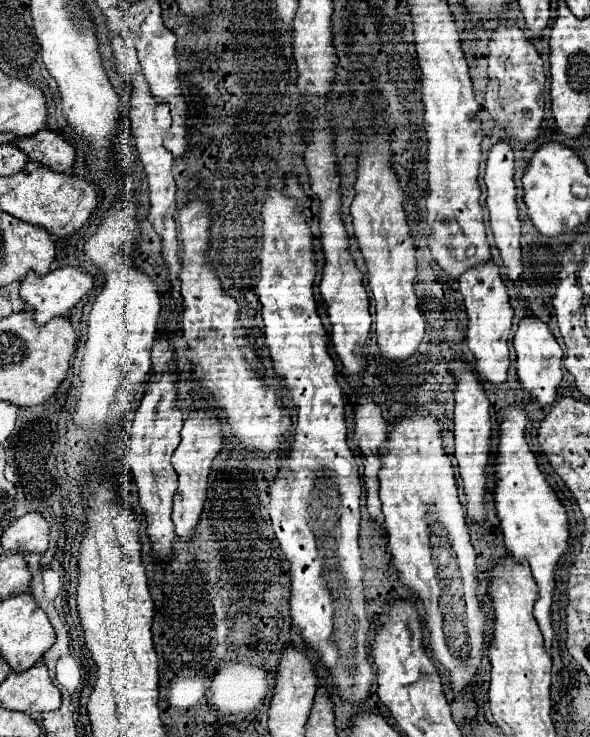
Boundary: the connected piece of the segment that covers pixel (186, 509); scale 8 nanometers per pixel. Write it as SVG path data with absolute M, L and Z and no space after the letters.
M189 413L189 417L185 419L185 425L183 425L183 431L181 431L181 443L171 457L173 469L179 479L179 487L173 497L173 523L175 523L175 533L185 543L187 543L187 539L191 539L191 535L199 523L199 515L203 511L203 503L207 497L209 469L211 469L213 459L221 451L221 445L223 445L223 429L221 429L221 423L217 421L217 417L213 413Z

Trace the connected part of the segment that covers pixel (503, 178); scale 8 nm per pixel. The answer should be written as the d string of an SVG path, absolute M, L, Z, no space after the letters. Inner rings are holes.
M497 141L489 149L487 157L487 171L485 171L485 185L487 185L487 209L489 209L489 223L493 229L493 237L497 243L497 249L503 257L503 263L507 267L507 277L511 277L513 285L519 287L519 277L523 271L521 265L521 221L517 217L517 203L515 203L515 181L513 181L513 149L507 141Z

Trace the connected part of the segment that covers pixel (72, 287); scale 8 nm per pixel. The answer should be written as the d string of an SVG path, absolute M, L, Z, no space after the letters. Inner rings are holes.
M59 267L43 277L35 275L33 271L25 275L25 279L21 281L21 287L19 287L19 295L21 299L33 309L33 317L35 317L35 323L37 325L45 325L47 321L51 321L53 317L61 317L65 315L71 307L75 307L81 297L93 287L93 279L87 271L81 271L81 269L75 269L75 267Z

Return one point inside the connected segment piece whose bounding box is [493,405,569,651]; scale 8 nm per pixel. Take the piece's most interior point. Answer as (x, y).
(534, 523)

